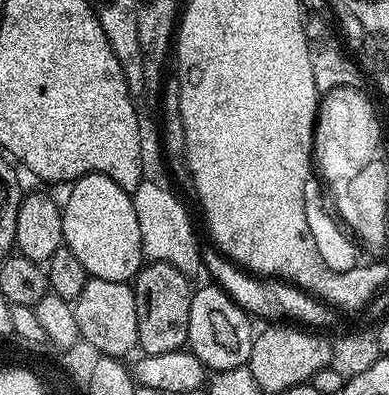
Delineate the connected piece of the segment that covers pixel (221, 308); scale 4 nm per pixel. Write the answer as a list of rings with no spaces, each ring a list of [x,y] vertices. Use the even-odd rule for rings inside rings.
[[[218,285],[194,292],[189,309],[186,346],[212,372],[232,371],[246,364],[251,355],[256,332],[251,331],[252,316],[242,311]]]

